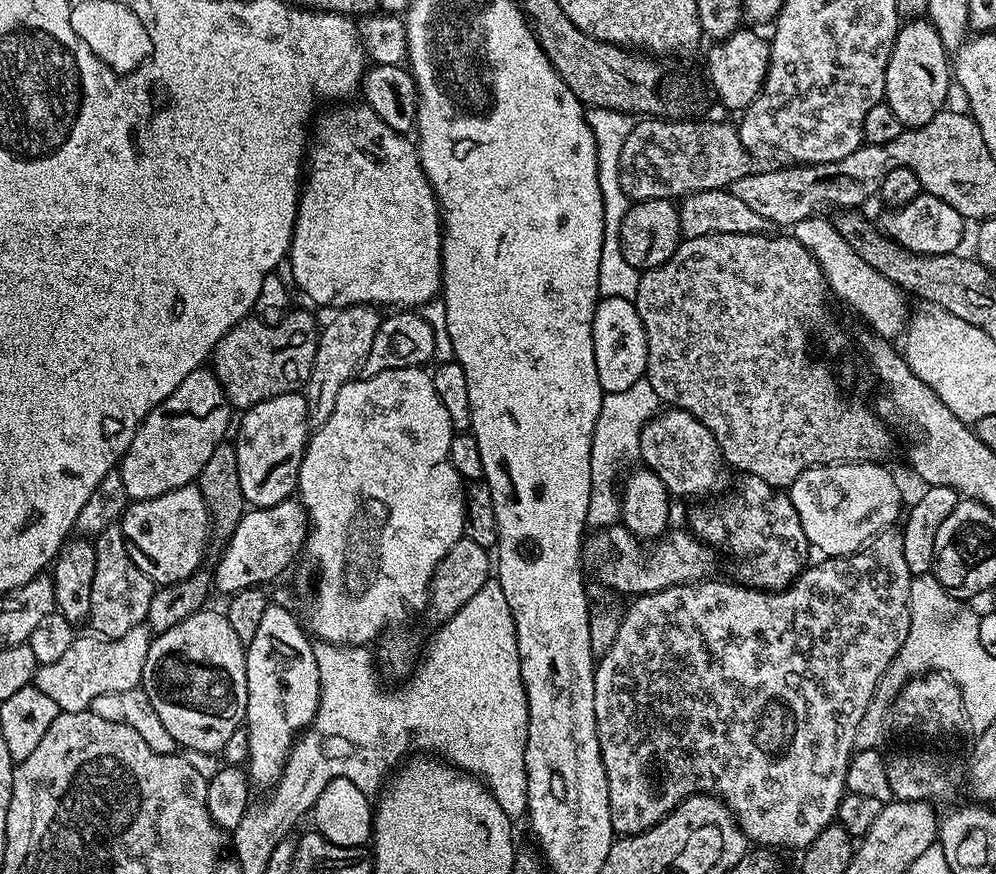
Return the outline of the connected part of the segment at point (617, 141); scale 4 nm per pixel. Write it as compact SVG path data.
M593 108L587 109L588 125L594 134L596 153L598 154L598 186L602 190L602 206L604 207L604 241L602 242L602 262L598 266L598 286L601 297L617 296L635 301L636 291L641 273L622 254L620 245L620 227L622 218L626 218L630 201L627 194L622 190L619 178L619 162L621 161L622 146L626 143L627 135L630 134L634 120L627 112L614 109Z

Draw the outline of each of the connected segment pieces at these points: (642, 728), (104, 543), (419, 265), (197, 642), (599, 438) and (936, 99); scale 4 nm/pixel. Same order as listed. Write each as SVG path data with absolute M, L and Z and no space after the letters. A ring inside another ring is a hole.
M885 530L872 537L863 548L851 556L834 556L821 559L821 564L805 567L800 575L778 592L769 592L743 583L727 584L721 578L709 578L699 584L683 584L666 590L651 592L635 597L632 605L619 617L616 637L608 649L595 661L594 667L594 714L596 733L600 739L600 753L606 758L612 756L620 760L623 756L633 756L640 760L643 756L672 756L672 776L660 784L660 789L652 789L652 780L642 768L619 768L609 763L606 782L610 798L610 818L612 830L617 837L636 836L653 828L662 818L666 818L688 796L703 794L715 796L724 801L731 810L737 824L749 841L757 840L757 845L781 844L784 848L803 850L811 846L814 838L822 834L828 825L837 819L840 803L846 795L846 770L855 749L855 735L871 696L875 693L879 679L898 654L910 631L910 584L912 571L906 566L906 554L902 550L903 531Z
M119 523L102 530L94 540L96 565L94 566L94 586L90 590L90 614L88 624L97 637L117 640L122 634L141 627L147 621L150 598L154 585L138 566L134 566L132 552Z
M364 102L351 104L333 107L336 109L326 113L314 128L314 147L306 164L296 229L292 231L290 252L296 255L296 280L310 299L332 300L336 310L353 304L396 304L392 306L412 310L437 299L442 292L440 201L422 170L417 145L411 144L405 133L392 130Z
M201 610L190 614L190 618L180 620L170 626L170 630L153 635L140 679L146 698L150 698L166 730L170 730L170 738L174 738L181 749L189 748L184 749L189 753L219 753L226 746L230 734L234 734L234 730L238 730L245 723L244 712L248 709L244 657L246 645L238 640L223 611L208 611Z
M641 382L635 384L634 386L629 386L627 390L622 390L621 392L609 392L605 395L604 401L602 402L602 410L598 414L598 422L596 423L596 429L594 430L594 438L592 439L592 449L590 450L590 482L592 483L592 489L590 490L590 506L592 510L592 516L588 519L588 524L592 526L611 526L621 519L620 515L620 502L622 499L621 493L618 491L618 484L616 488L615 480L619 478L620 471L627 466L628 463L633 459L634 461L640 455L640 435L645 426L648 425L649 420L653 416L657 415L661 411L662 401L658 398L658 394L654 394L654 386L650 386L646 382Z
M917 18L901 23L890 62L886 66L883 103L894 110L898 122L902 122L905 129L926 126L930 118L945 111L948 91L954 87L954 72L948 69L947 50L930 19Z

